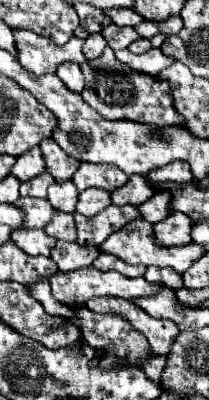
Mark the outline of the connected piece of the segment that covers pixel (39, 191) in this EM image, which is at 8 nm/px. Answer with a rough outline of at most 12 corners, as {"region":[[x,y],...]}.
{"region":[[50,173],[20,185],[22,197],[46,197],[46,189],[54,183]]}

